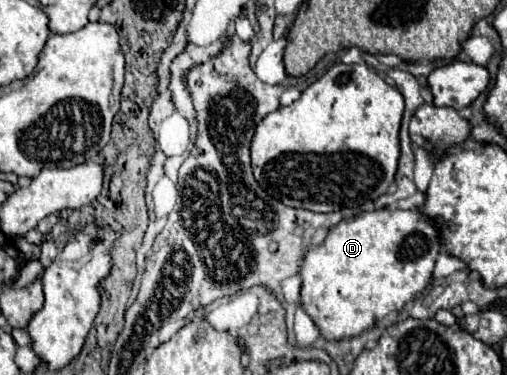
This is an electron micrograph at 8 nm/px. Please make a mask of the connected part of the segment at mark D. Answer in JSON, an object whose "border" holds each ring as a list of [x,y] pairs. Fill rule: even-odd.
{"border":[[[386,207],[380,211],[362,213],[354,219],[344,219],[328,231],[328,237],[320,247],[310,247],[304,257],[300,269],[302,307],[320,329],[320,335],[328,341],[362,335],[366,329],[382,321],[390,311],[400,311],[418,293],[422,293],[426,285],[432,283],[438,251],[440,251],[440,235],[432,225],[432,221],[418,209],[402,211]]]}

